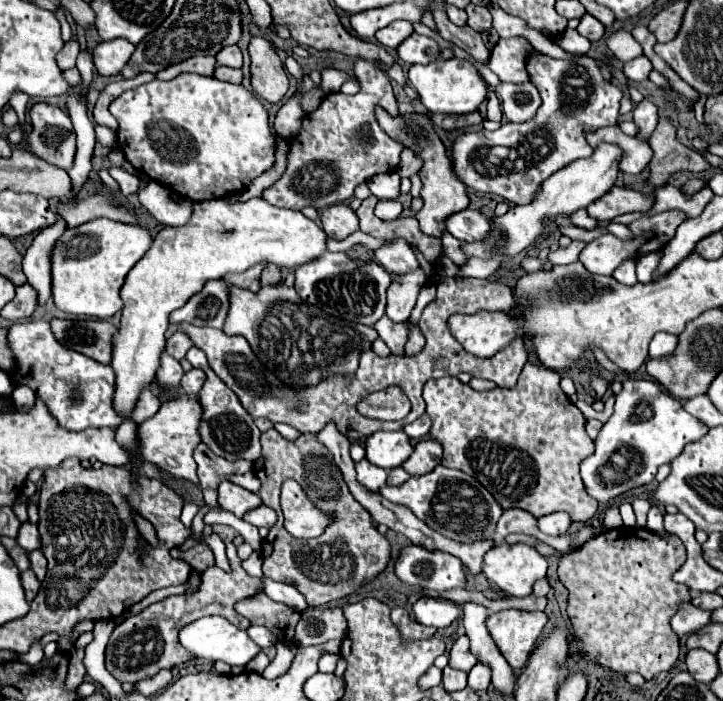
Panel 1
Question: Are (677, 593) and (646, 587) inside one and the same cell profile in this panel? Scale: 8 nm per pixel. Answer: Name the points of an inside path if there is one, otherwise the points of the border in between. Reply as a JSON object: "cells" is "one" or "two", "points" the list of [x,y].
{"cells":"one","points":[[659,604]]}

